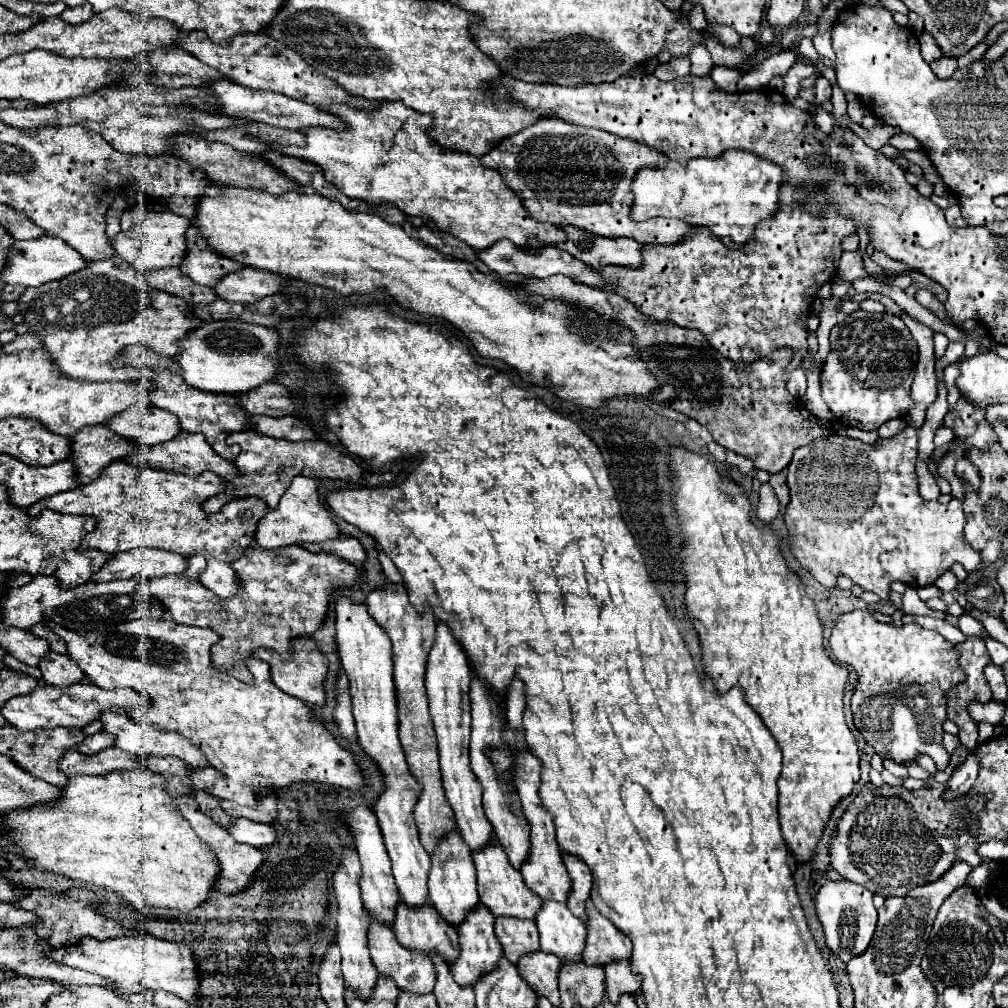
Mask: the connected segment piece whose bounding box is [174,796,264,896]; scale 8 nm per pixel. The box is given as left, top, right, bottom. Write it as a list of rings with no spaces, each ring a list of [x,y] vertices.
[[[176,796],[176,806],[180,808],[180,812],[184,814],[184,818],[190,822],[192,830],[216,852],[218,860],[220,860],[220,880],[218,880],[218,890],[232,896],[236,892],[240,892],[244,886],[248,886],[248,882],[252,882],[256,870],[262,866],[264,862],[264,854],[262,850],[258,848],[252,848],[252,846],[246,846],[246,844],[240,844],[236,842],[224,828],[220,828],[218,824],[212,822],[212,818],[208,818],[204,812],[198,810],[198,804],[194,798],[190,796]]]

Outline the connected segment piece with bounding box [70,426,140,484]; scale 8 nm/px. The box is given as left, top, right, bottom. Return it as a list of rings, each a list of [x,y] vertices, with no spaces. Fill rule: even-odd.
[[[86,426],[74,438],[70,460],[76,464],[78,482],[88,484],[100,476],[104,466],[126,458],[138,448],[140,444],[114,434],[108,426]]]

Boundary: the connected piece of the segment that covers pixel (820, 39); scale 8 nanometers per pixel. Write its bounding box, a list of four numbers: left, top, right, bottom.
[812,28,836,64]

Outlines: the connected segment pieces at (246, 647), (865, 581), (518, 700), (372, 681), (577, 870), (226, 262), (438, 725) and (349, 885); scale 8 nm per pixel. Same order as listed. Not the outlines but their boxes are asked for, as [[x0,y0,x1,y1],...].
[[138,546,360,684],[784,426,980,616],[506,680,526,726],[336,598,430,906],[564,854,592,922],[180,226,244,288],[426,622,492,850],[334,850,378,998]]

